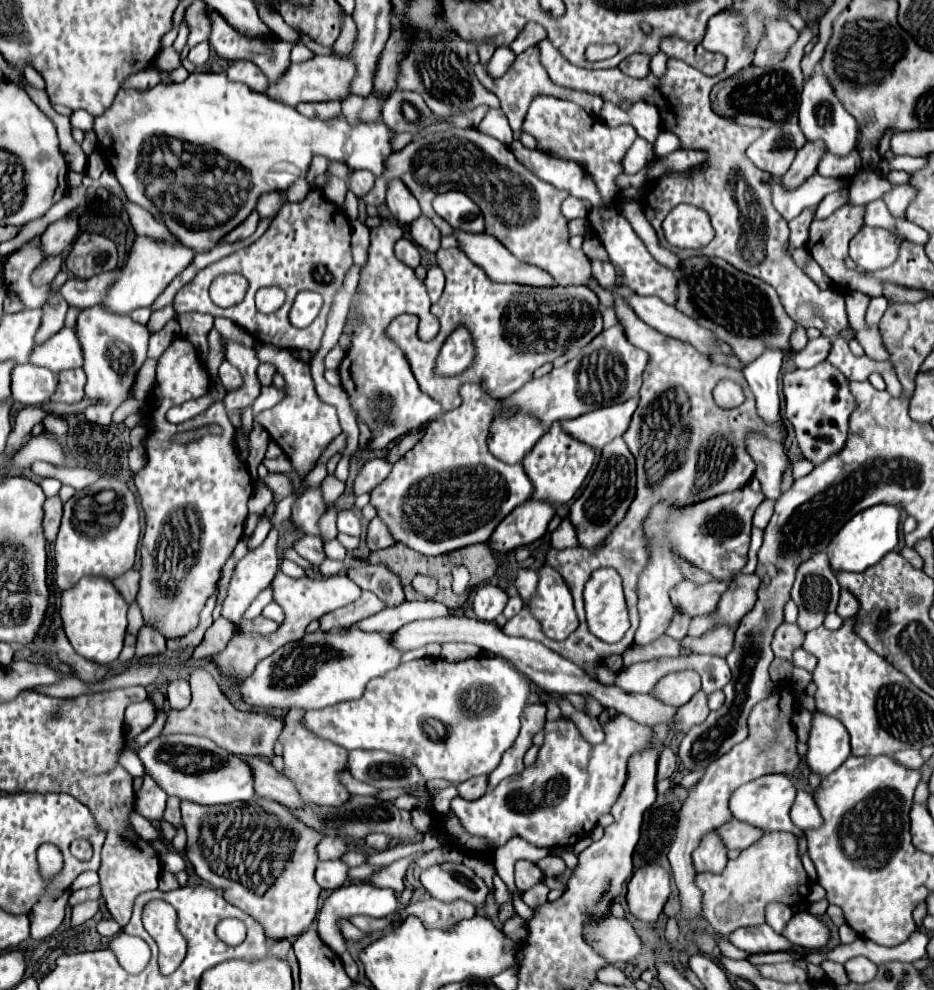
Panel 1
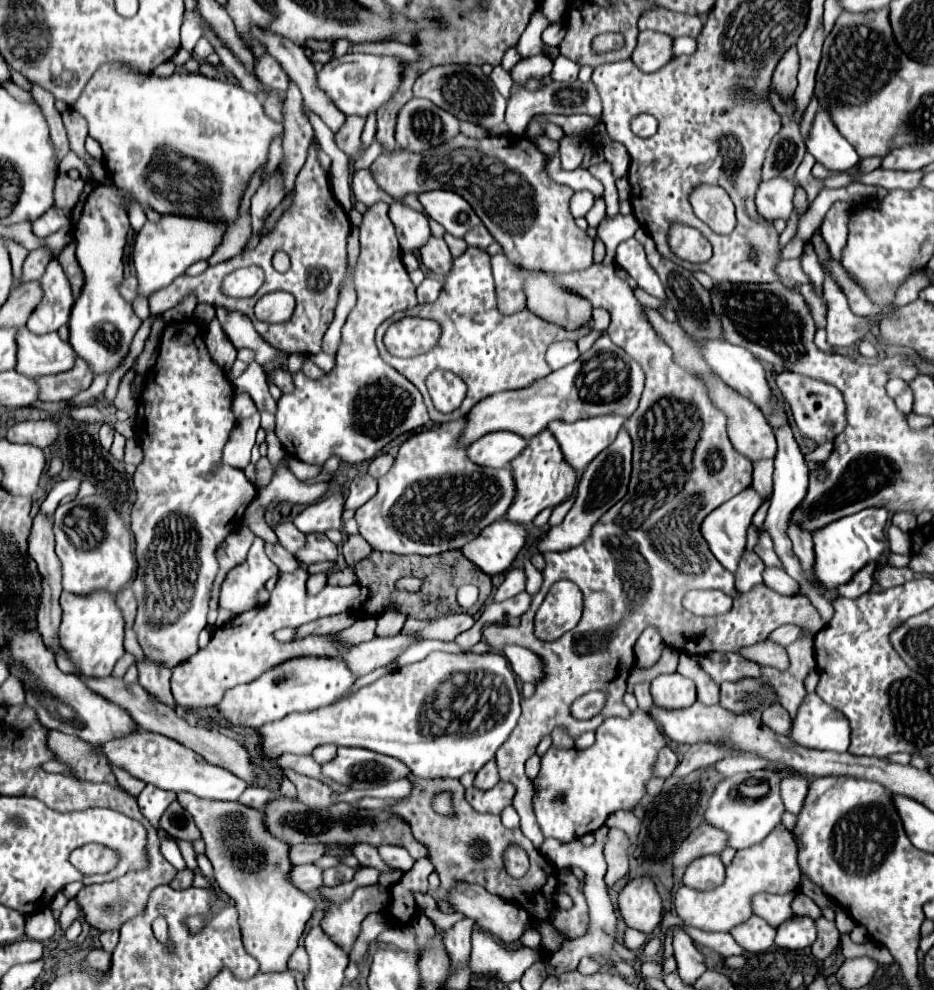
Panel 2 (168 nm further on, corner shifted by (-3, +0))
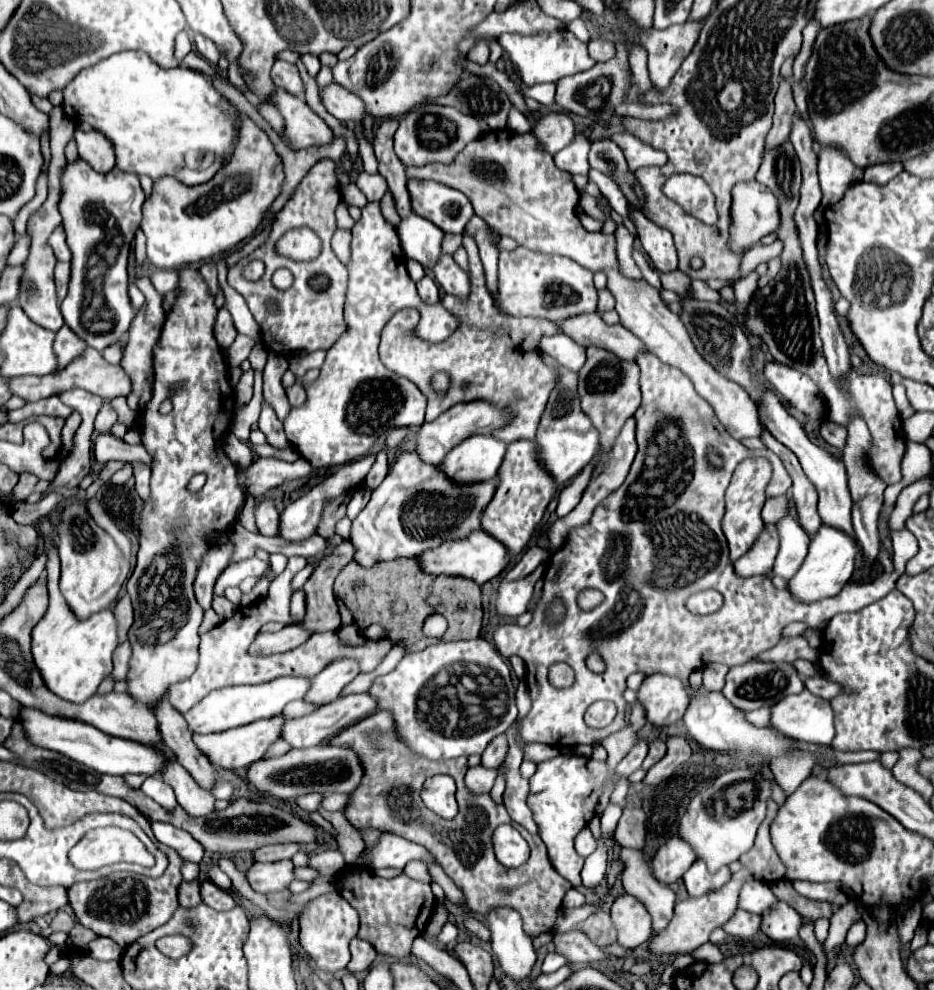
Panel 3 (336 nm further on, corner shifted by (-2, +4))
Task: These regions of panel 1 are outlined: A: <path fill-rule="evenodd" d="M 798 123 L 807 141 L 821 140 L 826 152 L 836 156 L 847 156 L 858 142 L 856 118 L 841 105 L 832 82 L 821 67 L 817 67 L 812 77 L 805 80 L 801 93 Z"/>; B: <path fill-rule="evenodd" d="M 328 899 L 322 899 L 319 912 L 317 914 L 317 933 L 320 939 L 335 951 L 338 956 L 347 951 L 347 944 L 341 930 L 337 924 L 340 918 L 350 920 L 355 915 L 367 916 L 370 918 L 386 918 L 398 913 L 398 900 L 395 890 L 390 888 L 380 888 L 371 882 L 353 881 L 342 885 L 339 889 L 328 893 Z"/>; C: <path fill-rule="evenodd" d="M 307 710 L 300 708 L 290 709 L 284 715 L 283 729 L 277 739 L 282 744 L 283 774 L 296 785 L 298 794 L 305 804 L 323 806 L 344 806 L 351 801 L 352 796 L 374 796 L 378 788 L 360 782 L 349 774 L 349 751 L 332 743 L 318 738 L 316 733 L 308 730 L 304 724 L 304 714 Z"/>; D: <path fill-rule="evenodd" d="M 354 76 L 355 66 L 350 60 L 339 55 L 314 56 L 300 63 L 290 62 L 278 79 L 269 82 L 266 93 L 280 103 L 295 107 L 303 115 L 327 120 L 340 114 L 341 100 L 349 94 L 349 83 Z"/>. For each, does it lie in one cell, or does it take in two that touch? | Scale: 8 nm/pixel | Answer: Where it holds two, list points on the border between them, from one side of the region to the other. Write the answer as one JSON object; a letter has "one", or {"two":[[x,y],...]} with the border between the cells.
{"A":"one","B":"one","C":{"two":[[348,773],[345,771],[341,775],[341,779],[353,795]]},"D":{"two":[[340,100],[301,101],[296,107]]}}

